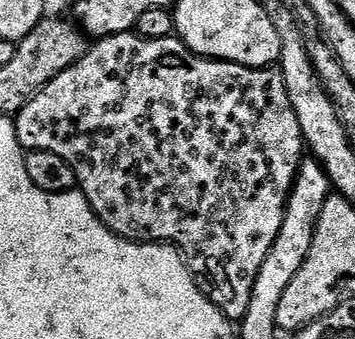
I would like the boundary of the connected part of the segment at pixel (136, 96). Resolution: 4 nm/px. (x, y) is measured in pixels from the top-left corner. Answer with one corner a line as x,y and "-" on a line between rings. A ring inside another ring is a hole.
136,32
120,33
114,37
102,37
94,45
97,46
90,53
89,50
82,52
80,59
73,66
59,74
51,83
44,85
22,107
21,112
16,114
17,138
22,149
39,153
54,153
63,158
75,171
80,192
84,193
91,203
93,212
117,236
142,243
168,243
180,249
194,274
202,282
209,281
208,288
214,289
214,293
211,293
212,300
219,306
221,314
230,321
239,323
247,315
247,307
251,303
251,295
259,271
281,231
283,206
287,201
285,177
289,179
297,177
299,162
303,157
301,149
303,153
306,148
305,139
301,136
299,119
287,95
287,87
281,89
283,79
280,72
267,68
252,69
249,73
241,73
241,65
238,69
221,69
221,61
218,60
214,65
201,65
201,59
193,61
193,53
185,42
176,36
148,41
-
181,69
209,69
209,73
217,73
217,69
221,69
221,73
229,73
229,77
233,77
237,85
233,85
233,89
221,89
221,93
213,93
213,89
201,89
201,85
197,85
197,89
189,89
189,77
181,77
-
261,77
265,77
265,85
253,85
253,81
261,81
-
257,89
261,89
261,105
257,105
257,97
253,97
-
213,117
217,117
217,121
225,121
225,125
209,125

